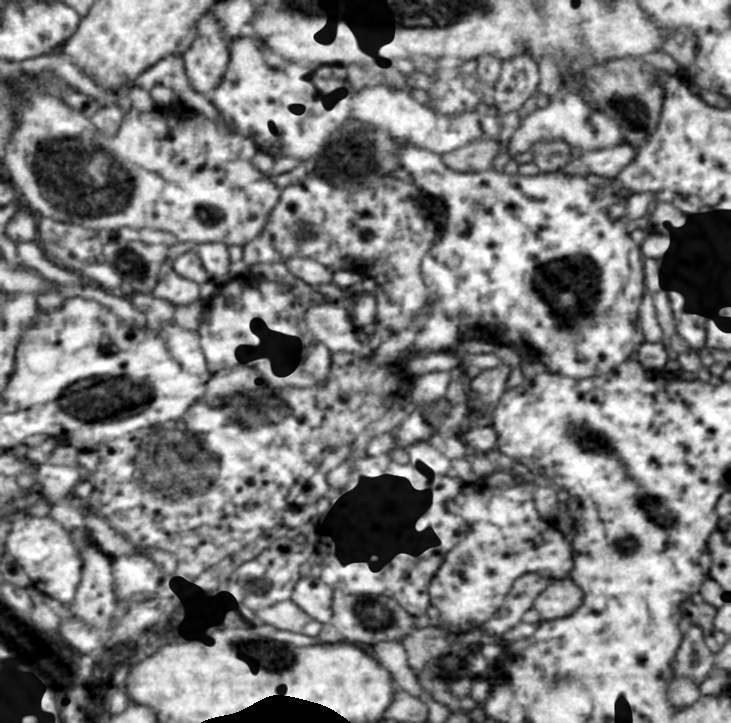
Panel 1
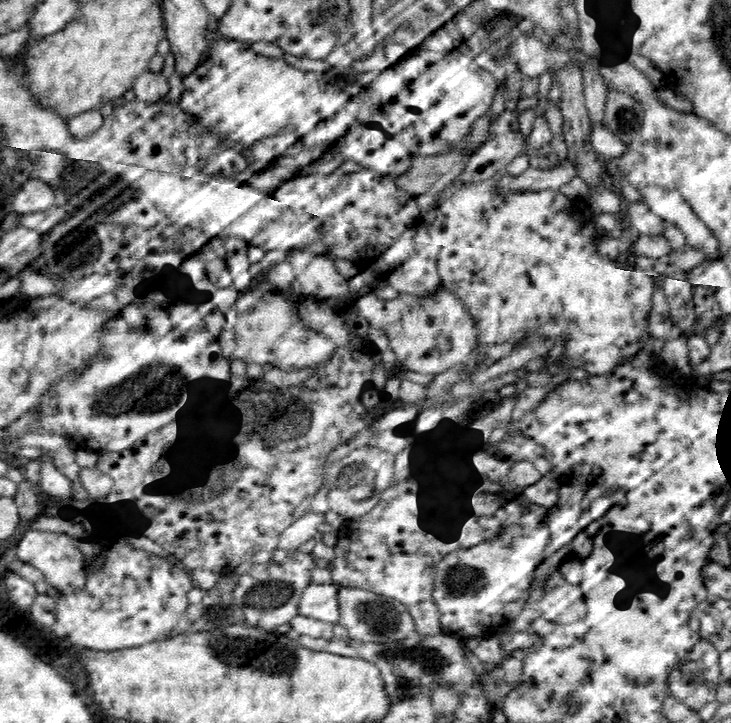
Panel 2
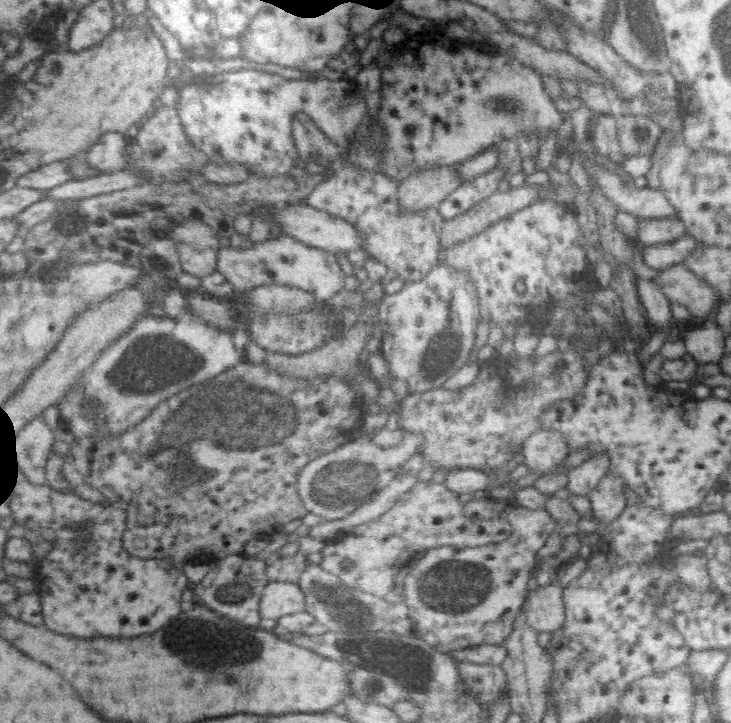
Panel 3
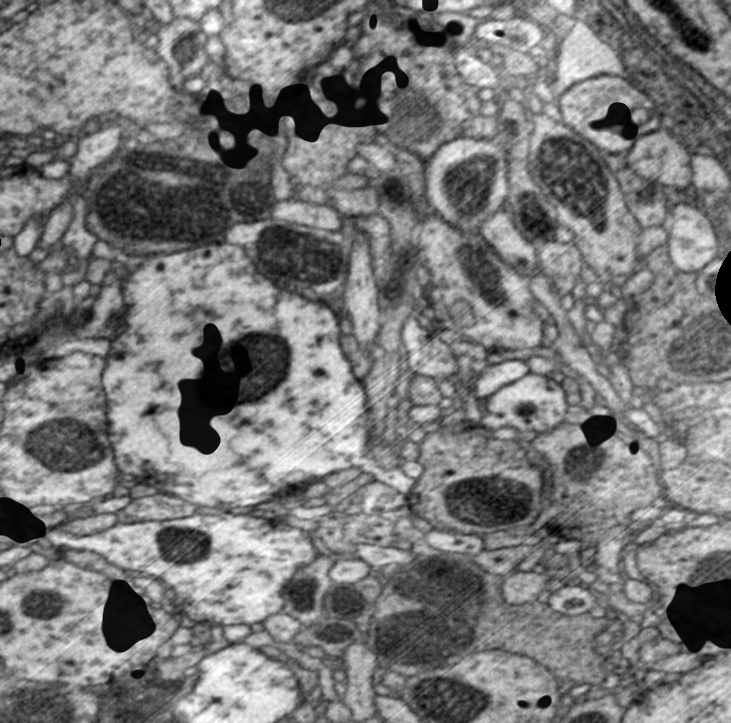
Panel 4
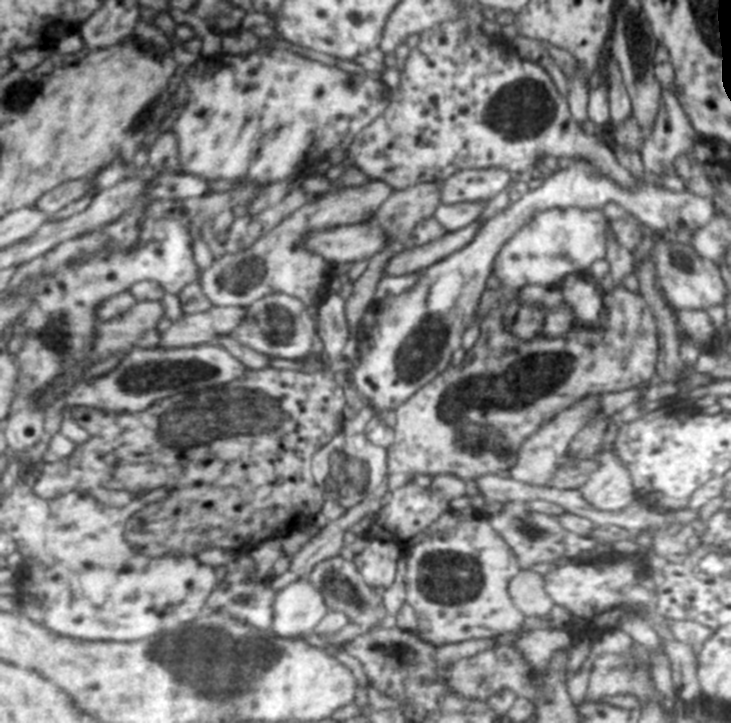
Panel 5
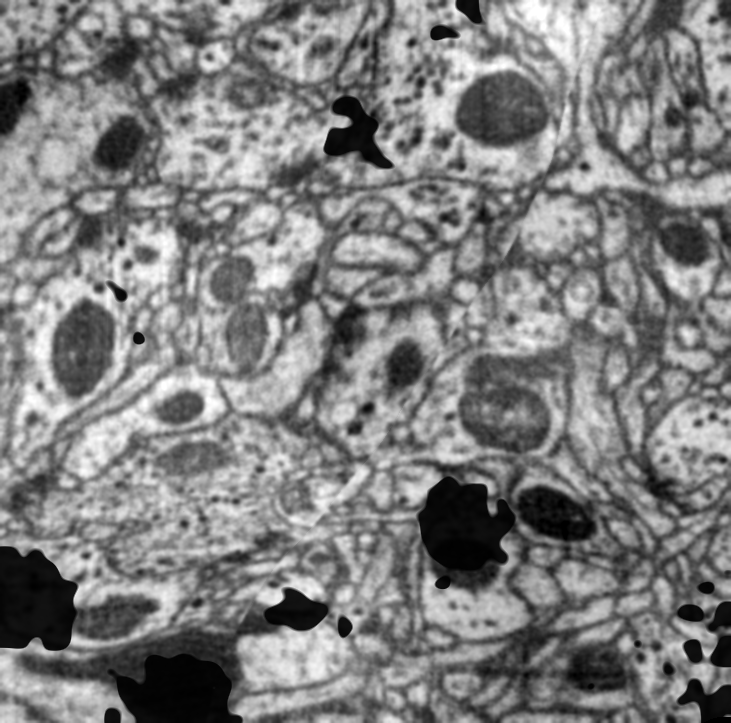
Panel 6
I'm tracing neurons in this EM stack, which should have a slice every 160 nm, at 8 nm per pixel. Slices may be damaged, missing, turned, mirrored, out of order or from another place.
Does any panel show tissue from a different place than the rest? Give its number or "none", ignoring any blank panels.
4

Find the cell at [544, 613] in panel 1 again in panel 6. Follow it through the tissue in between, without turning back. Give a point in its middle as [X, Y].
[537, 585]

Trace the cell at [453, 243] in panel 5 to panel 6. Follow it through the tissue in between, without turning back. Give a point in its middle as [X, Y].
[347, 282]

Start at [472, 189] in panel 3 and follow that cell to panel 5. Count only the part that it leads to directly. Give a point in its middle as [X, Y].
[456, 217]

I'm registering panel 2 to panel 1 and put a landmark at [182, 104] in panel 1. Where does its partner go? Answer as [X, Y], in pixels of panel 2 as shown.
[166, 101]

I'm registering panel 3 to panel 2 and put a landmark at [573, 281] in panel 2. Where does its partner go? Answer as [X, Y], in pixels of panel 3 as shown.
[550, 280]

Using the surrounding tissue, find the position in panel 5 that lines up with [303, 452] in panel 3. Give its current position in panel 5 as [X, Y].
[317, 438]

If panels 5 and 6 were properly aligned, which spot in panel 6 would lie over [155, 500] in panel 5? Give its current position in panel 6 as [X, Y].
[132, 531]

